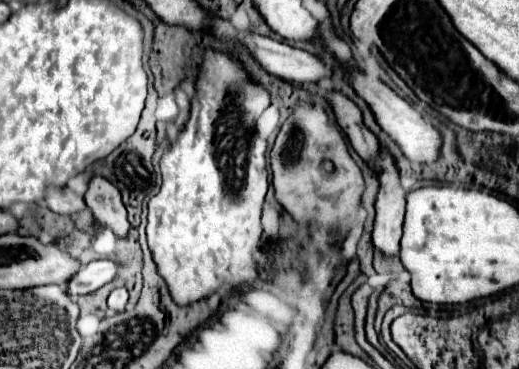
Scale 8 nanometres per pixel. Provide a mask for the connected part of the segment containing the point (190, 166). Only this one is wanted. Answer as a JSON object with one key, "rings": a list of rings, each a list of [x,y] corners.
{"rings":[[[207,51],[201,65],[199,81],[191,101],[191,115],[177,141],[165,151],[161,159],[163,183],[155,197],[149,201],[149,223],[147,243],[153,261],[157,263],[159,275],[171,291],[173,303],[189,307],[213,293],[219,293],[223,285],[229,285],[227,293],[243,283],[257,281],[257,263],[253,253],[259,249],[261,239],[261,209],[269,189],[267,181],[267,143],[255,139],[251,119],[259,117],[269,107],[269,93],[249,81],[241,65],[225,53]]]}

